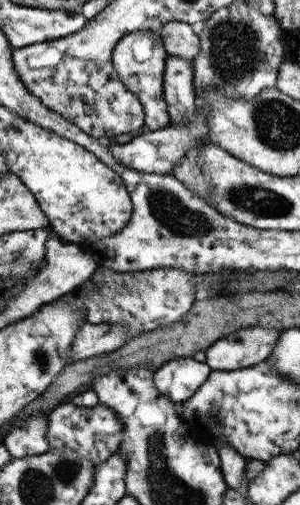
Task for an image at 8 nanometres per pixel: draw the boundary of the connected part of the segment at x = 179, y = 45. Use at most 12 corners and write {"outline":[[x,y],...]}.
{"outline":[[168,21],[159,34],[169,56],[192,63],[200,50],[195,25]]}

